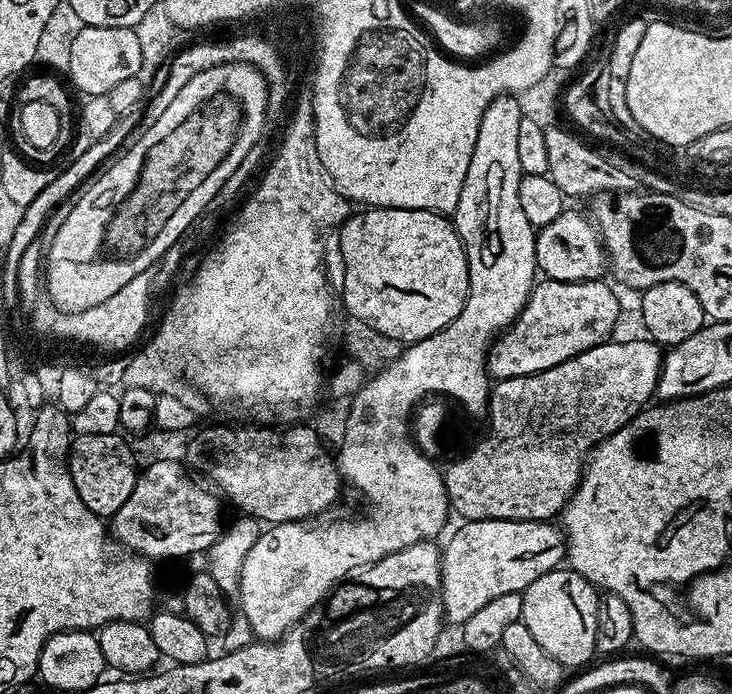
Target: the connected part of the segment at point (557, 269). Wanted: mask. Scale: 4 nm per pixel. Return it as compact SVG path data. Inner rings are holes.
M565 210L536 234L536 266L547 279L558 282L599 280L606 272L604 242L595 223L587 215Z

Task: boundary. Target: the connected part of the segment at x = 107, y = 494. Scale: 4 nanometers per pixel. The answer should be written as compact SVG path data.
M116 432L76 436L68 450L68 469L70 478L74 478L74 490L78 490L78 498L82 498L82 502L101 518L111 518L122 502L130 498L136 485L136 456L123 438Z

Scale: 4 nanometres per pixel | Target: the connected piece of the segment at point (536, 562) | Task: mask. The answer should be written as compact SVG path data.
M464 520L461 528L453 534L448 540L448 545L443 545L442 555L440 557L440 596L444 599L444 615L447 623L463 625L466 618L471 618L478 610L482 610L482 606L486 606L486 602L490 602L494 598L498 598L502 594L524 593L530 586L530 582L534 582L534 578L542 578L542 574L553 572L555 568L561 567L566 560L566 536L559 527L555 528L555 523L546 520Z

